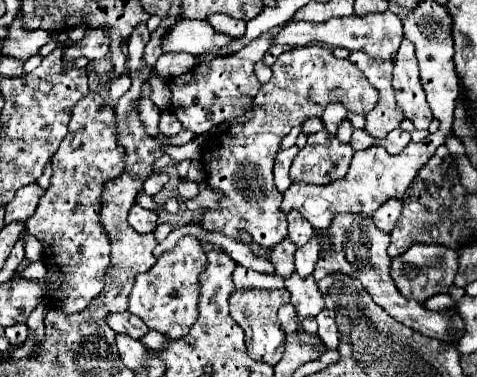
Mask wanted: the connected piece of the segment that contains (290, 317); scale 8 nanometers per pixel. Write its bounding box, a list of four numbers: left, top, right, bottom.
[278,303,298,335]

